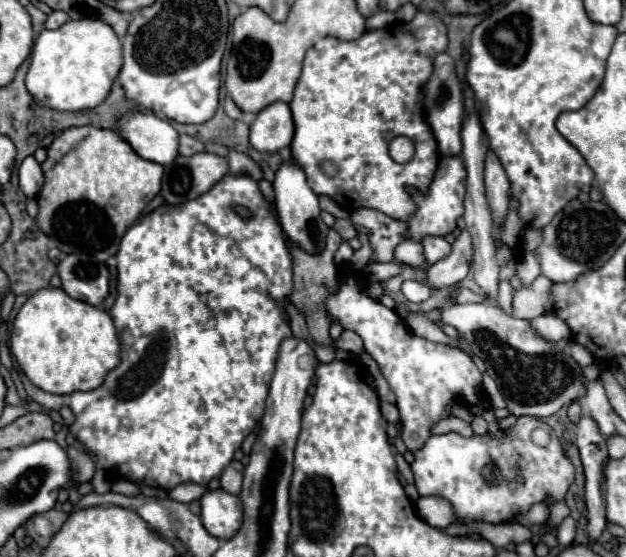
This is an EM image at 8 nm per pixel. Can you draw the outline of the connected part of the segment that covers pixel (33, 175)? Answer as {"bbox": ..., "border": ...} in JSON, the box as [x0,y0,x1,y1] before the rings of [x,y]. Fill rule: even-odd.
{"bbox":[18,157,44,199],"border":[[[26,157],[20,165],[18,179],[20,179],[20,189],[24,191],[24,195],[28,199],[36,199],[44,185],[44,173],[40,169],[40,163],[34,157]]]}

